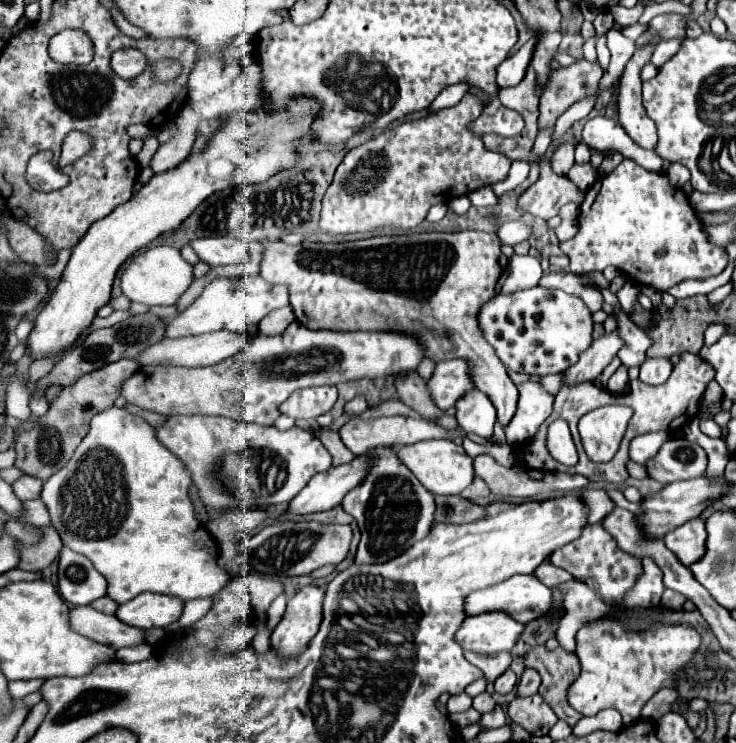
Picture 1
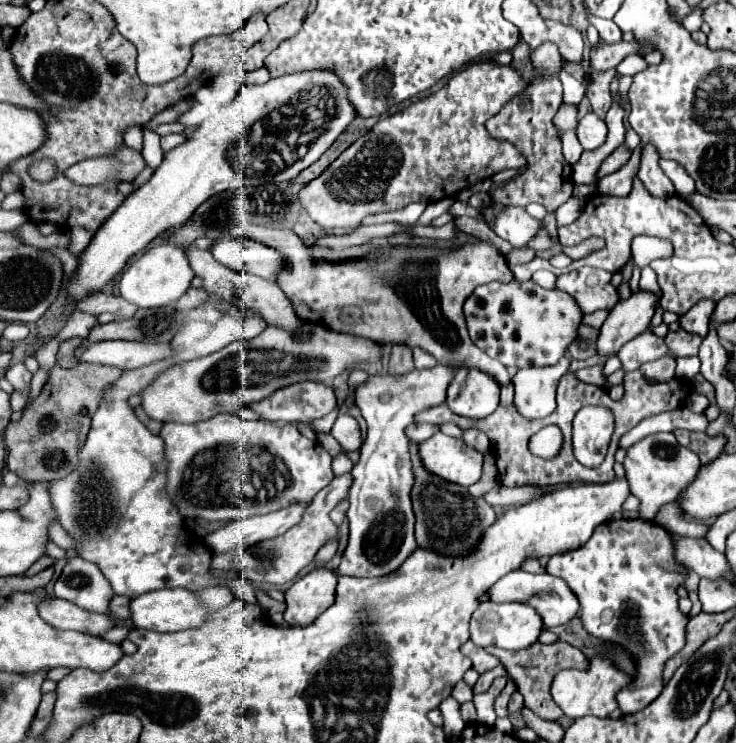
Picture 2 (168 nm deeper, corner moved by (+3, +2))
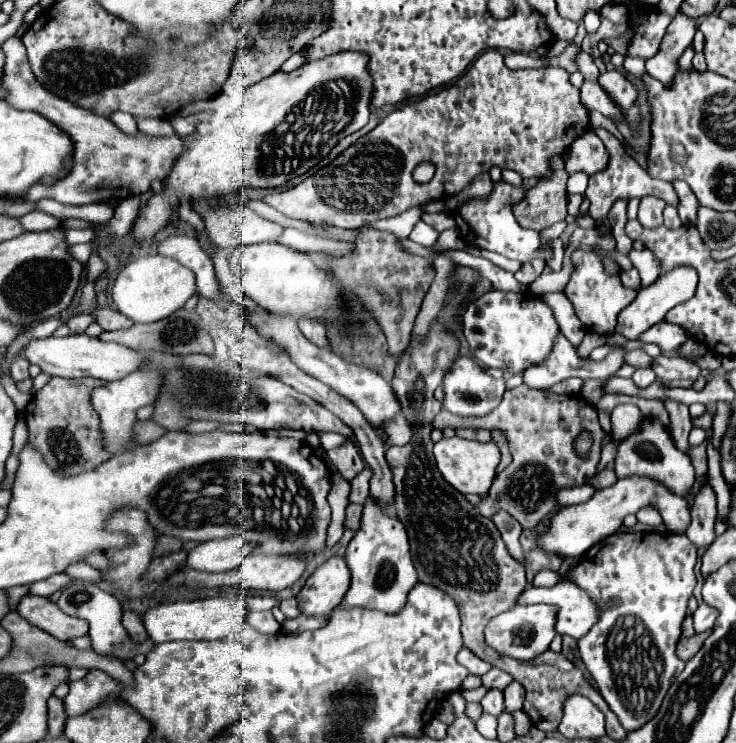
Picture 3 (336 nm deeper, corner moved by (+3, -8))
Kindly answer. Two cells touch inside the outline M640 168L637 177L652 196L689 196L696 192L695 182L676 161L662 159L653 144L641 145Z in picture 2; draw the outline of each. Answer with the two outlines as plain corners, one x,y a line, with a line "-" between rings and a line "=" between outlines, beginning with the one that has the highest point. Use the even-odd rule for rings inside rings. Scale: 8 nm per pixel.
645,143
641,147
640,168
637,177
644,183
644,188
656,197
675,195
675,188
671,179
660,169
659,159
661,158
657,149
651,143
=
661,158
659,166
662,172
671,179
677,196
685,197
696,192
694,180
682,166
676,164
676,161

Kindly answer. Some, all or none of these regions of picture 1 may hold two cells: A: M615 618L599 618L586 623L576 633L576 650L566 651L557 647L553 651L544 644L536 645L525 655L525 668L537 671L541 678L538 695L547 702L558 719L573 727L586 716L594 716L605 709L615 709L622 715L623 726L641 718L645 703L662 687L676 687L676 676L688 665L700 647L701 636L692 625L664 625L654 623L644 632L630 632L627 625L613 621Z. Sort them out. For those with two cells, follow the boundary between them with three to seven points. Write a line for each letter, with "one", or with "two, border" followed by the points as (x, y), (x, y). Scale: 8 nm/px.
A: two, border (575, 651), (580, 669), (567, 687), (565, 695), (566, 701), (582, 716)

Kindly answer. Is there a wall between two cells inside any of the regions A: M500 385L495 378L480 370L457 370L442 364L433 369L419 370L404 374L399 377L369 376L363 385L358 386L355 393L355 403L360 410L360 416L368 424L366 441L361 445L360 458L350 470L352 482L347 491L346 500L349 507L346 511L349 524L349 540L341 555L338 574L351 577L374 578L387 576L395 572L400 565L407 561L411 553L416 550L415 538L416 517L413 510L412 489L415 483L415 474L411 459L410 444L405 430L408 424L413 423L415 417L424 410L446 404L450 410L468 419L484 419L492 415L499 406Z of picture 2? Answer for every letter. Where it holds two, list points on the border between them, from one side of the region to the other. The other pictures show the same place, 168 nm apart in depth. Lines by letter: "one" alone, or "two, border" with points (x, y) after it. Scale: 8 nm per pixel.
A: two, border (456, 371), (453, 379), (447, 386), (444, 397), (445, 403)

